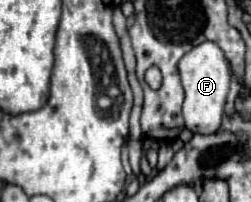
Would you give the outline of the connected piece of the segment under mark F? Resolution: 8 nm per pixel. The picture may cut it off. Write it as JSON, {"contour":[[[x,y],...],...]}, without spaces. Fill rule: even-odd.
{"contour":[[[205,41],[183,55],[183,59],[179,61],[179,71],[181,71],[181,81],[185,87],[185,101],[183,101],[185,127],[191,133],[203,133],[203,135],[215,133],[221,127],[223,105],[231,85],[231,73],[223,57],[223,51],[219,49],[219,45]]]}

